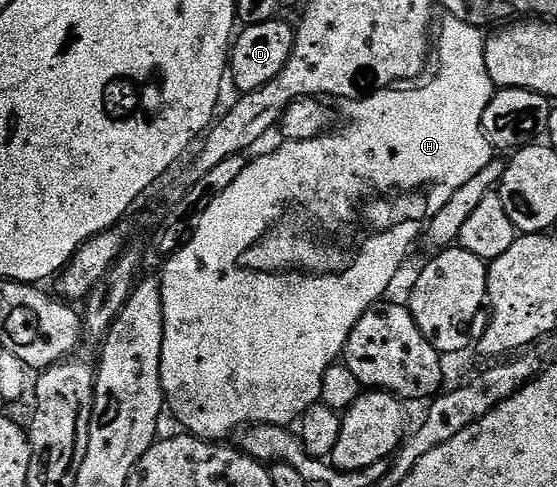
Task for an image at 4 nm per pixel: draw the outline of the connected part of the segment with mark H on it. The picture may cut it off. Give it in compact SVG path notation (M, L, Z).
M454 18L444 19L443 29L437 32L437 56L443 65L428 84L396 86L370 96L352 100L346 105L347 116L352 120L344 132L332 131L312 140L283 140L280 148L252 159L241 170L237 182L228 186L225 194L214 196L209 206L194 225L195 233L178 252L171 253L162 265L161 302L163 303L163 349L161 350L161 382L166 407L184 424L186 431L200 440L222 441L223 436L238 433L253 424L281 424L291 426L311 407L320 403L322 379L326 371L342 357L347 339L357 322L367 311L376 307L391 288L395 275L403 268L415 239L420 239L428 220L431 220L476 174L481 174L493 158L491 144L483 133L483 111L495 97L497 87L485 66L485 36L474 28Z

